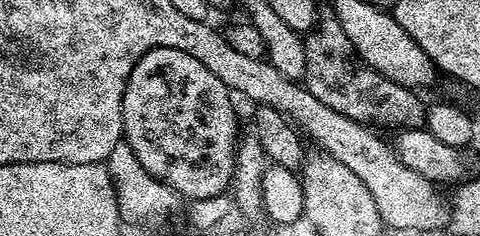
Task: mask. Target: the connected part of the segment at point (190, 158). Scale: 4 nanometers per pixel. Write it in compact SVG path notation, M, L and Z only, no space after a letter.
M166 47L151 49L137 62L135 69L131 69L131 77L127 81L127 89L123 93L124 142L129 143L135 157L138 158L139 164L143 165L143 169L151 177L165 183L173 191L176 191L179 196L185 199L187 197L186 200L210 199L216 195L224 195L230 190L233 173L237 169L239 134L237 135L237 111L233 108L232 98L234 99L234 96L231 94L229 87L223 85L223 81L219 81L219 77L215 77L215 73L211 73L211 69L207 69L207 65L203 65L203 61L191 57L191 53L183 53L183 49L167 49Z

